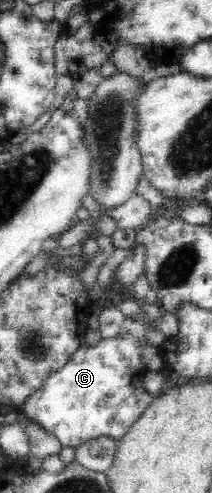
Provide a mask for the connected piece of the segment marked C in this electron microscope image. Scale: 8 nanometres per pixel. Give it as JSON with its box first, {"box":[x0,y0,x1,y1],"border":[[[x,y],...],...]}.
{"box":[21,302,178,449],"border":[[[158,302],[154,306],[158,306],[163,312],[156,319],[150,320],[149,314],[145,311],[141,315],[126,316],[120,332],[114,338],[104,338],[96,346],[82,344],[70,360],[62,368],[47,376],[42,388],[24,402],[21,411],[24,418],[51,432],[61,442],[61,447],[71,446],[74,449],[88,438],[98,436],[111,436],[118,440],[123,437],[156,397],[144,388],[142,379],[144,372],[148,372],[149,369],[142,363],[139,350],[145,346],[152,346],[148,340],[148,333],[154,330],[168,337],[178,334],[178,321],[174,314],[162,309],[162,305]]]}

